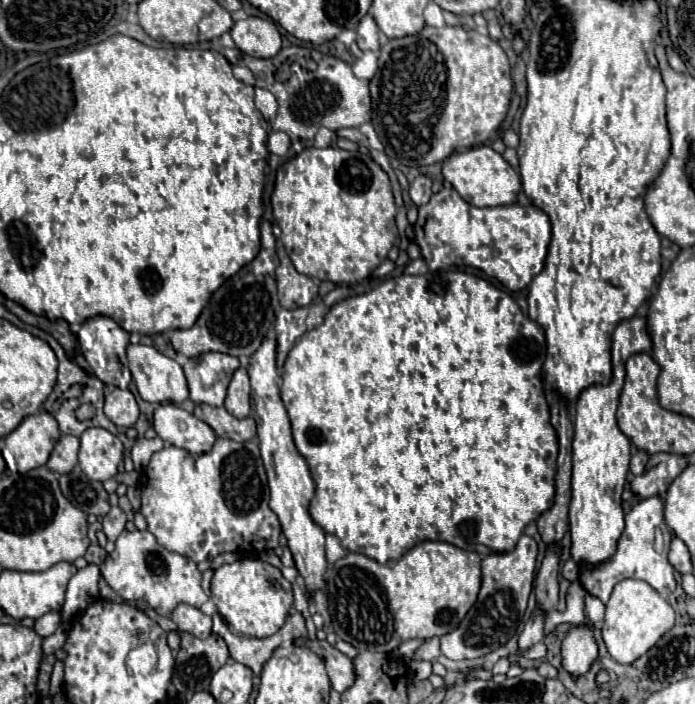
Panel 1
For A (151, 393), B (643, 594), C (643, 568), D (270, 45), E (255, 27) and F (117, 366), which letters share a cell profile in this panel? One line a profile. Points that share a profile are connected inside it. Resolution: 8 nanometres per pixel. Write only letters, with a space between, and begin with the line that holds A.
A
B
C
D E
F

